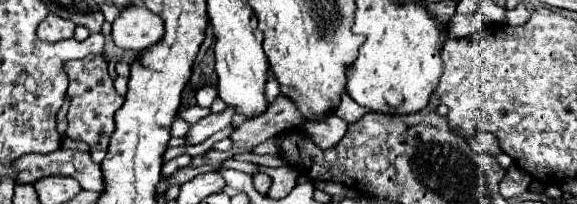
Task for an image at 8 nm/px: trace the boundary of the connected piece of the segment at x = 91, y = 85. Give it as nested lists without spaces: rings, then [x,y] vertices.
[[[87,56],[83,60],[71,60],[65,64],[69,74],[69,88],[67,94],[71,96],[71,106],[67,112],[67,136],[73,140],[81,140],[91,146],[91,150],[107,150],[109,138],[115,130],[113,114],[121,108],[123,96],[115,92],[113,80],[107,72],[107,60],[101,56]]]

